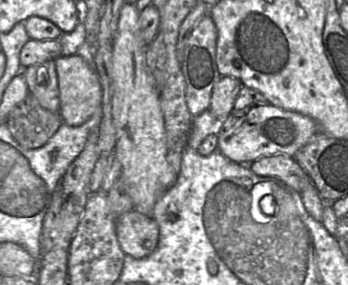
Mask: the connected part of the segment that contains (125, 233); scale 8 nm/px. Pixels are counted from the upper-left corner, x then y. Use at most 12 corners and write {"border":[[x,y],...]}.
{"border":[[135,209],[117,218],[125,255],[153,253],[159,240],[154,218]]}

